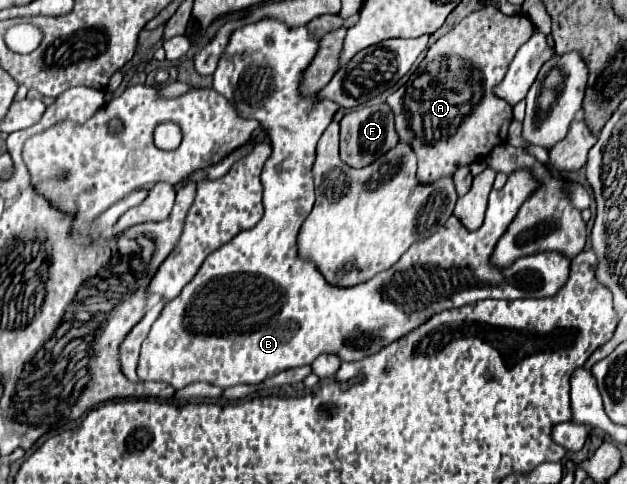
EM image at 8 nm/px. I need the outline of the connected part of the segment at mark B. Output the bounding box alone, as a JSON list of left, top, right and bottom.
[138,20,570,390]

